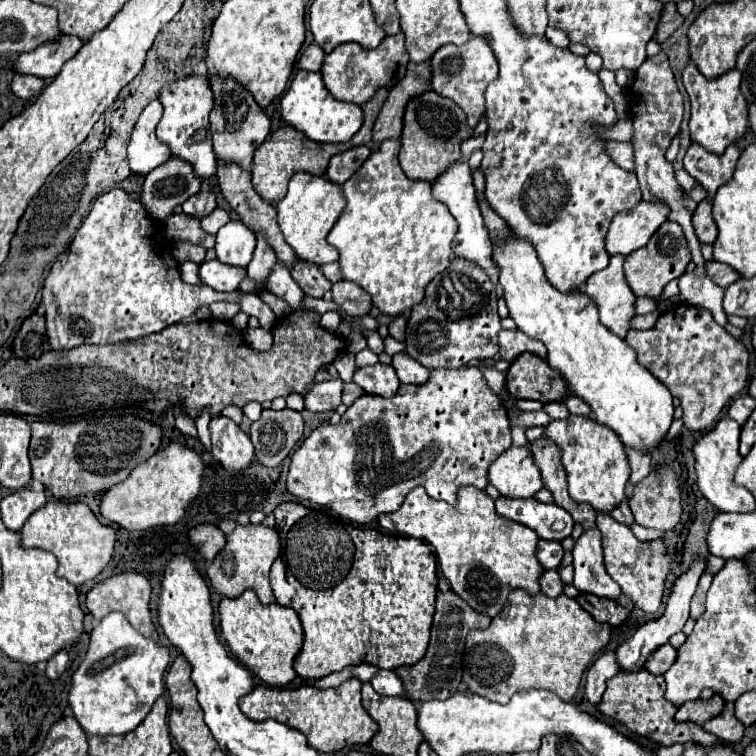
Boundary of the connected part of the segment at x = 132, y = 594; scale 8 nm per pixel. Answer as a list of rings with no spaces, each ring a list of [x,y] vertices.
[[[124,572],[124,574],[116,574],[100,584],[96,584],[88,596],[86,596],[86,606],[88,610],[92,612],[94,620],[102,620],[106,614],[118,610],[122,612],[130,624],[142,634],[142,636],[148,636],[152,640],[156,640],[156,628],[152,624],[152,618],[150,618],[150,608],[148,608],[148,602],[150,602],[150,582],[138,574],[138,572]]]

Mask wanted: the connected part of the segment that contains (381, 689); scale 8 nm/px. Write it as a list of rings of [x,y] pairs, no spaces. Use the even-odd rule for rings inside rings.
[[[378,670],[370,684],[382,696],[404,696],[404,686],[400,686],[400,678],[396,678],[394,670]]]

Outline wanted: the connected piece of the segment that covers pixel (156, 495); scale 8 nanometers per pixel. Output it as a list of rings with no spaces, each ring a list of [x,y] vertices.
[[[172,442],[146,462],[138,464],[124,482],[106,490],[100,500],[100,514],[108,522],[114,522],[128,532],[176,524],[184,516],[186,506],[198,496],[202,472],[204,464],[200,454],[178,442]]]

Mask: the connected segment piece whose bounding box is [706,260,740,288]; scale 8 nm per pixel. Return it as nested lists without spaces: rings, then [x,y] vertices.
[[[716,260],[706,262],[706,272],[720,288],[726,288],[728,284],[732,284],[732,282],[736,282],[740,278],[740,274],[736,274],[732,268],[728,268],[728,266],[724,266],[724,264],[716,262]]]

